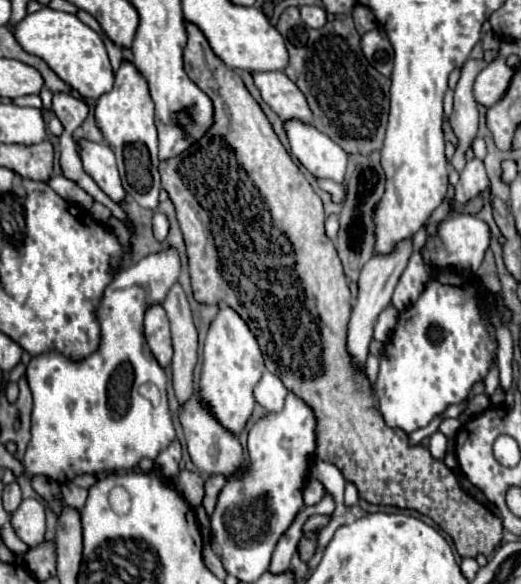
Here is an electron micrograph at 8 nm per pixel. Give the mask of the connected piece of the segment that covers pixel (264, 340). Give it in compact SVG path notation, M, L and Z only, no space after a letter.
M186 23L186 31L188 31L188 43L184 47L184 69L188 73L188 77L212 99L214 103L214 121L210 125L210 129L204 133L204 137L200 139L200 149L186 149L182 155L166 159L160 163L160 175L162 175L162 187L168 191L170 199L176 205L176 215L178 215L178 225L184 233L184 243L186 243L186 255L188 255L188 265L190 265L190 277L192 277L192 291L194 291L194 299L198 303L204 305L220 305L226 303L230 305L250 327L250 331L254 333L254 337L258 339L258 345L262 349L264 355L264 363L266 369L274 375L278 375L282 379L282 383L288 387L288 391L292 391L296 397L302 397L302 401L306 401L306 405L310 405L310 409L314 409L314 417L318 417L318 445L316 445L316 455L322 461L328 461L332 465L336 465L344 479L354 483L358 489L358 497L372 503L372 505L392 505L392 507L400 507L400 509L414 509L426 517L430 517L438 527L442 527L454 541L456 551L460 557L472 557L476 559L480 553L482 555L490 555L494 553L494 549L498 547L500 539L502 539L502 521L490 513L482 503L478 503L476 499L472 499L468 493L462 491L462 487L458 485L454 473L442 463L436 461L430 451L426 447L410 447L406 433L402 433L402 429L390 429L380 411L374 409L374 399L370 395L370 385L368 379L364 375L358 375L352 369L350 357L346 353L346 327L348 327L348 319L350 319L350 289L348 289L348 281L344 277L338 253L334 249L334 243L326 237L324 233L324 209L322 209L322 199L314 193L312 185L306 181L306 177L300 173L300 169L296 167L296 163L290 159L288 151L284 149L284 145L280 143L278 135L274 133L270 121L266 119L266 115L262 113L260 105L254 101L254 97L248 93L248 89L244 87L242 79L224 67L224 63L214 55L214 51L210 49L204 33L194 25L194 23Z

